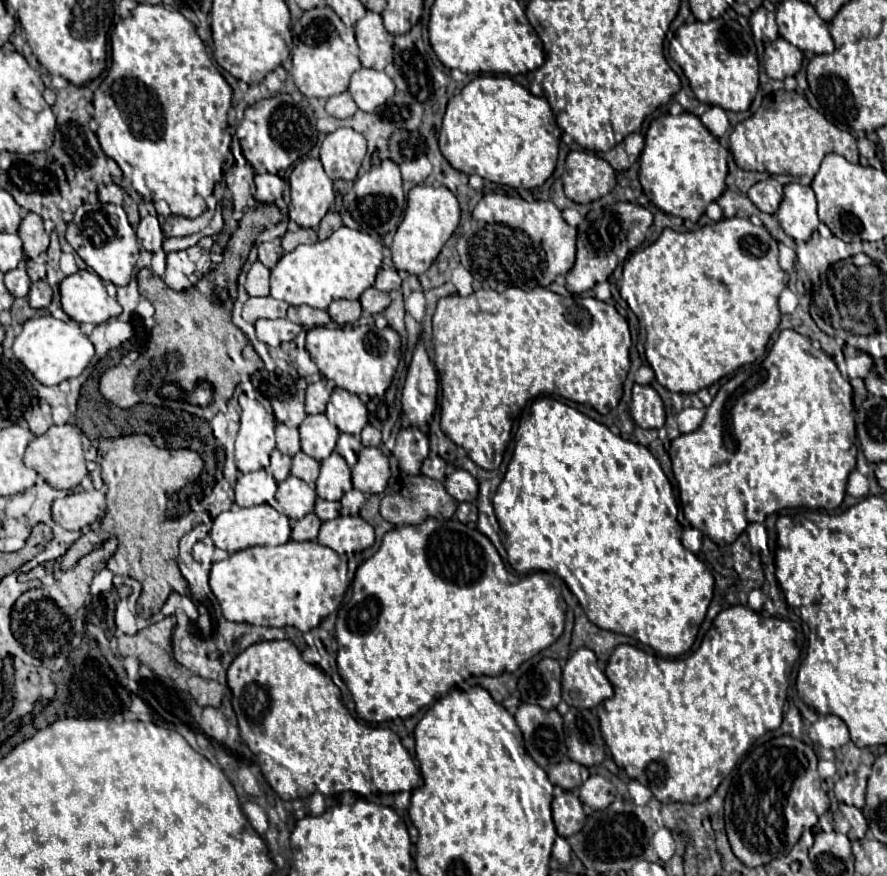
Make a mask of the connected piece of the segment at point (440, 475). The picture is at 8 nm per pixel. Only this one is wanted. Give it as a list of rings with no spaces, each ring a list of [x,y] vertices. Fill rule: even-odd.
[[[430,454],[428,458],[426,458],[426,462],[422,464],[422,470],[420,470],[424,476],[428,476],[428,478],[434,478],[434,480],[438,480],[438,482],[444,482],[444,476],[446,476],[446,462],[440,458],[440,456],[436,456],[436,454]]]

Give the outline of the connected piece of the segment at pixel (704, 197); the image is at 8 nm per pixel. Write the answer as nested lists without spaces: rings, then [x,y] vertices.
[[[682,112],[678,116],[664,114],[652,120],[646,132],[646,146],[639,158],[639,181],[644,194],[666,214],[698,220],[706,206],[720,198],[726,188],[729,151],[720,146],[698,116]]]

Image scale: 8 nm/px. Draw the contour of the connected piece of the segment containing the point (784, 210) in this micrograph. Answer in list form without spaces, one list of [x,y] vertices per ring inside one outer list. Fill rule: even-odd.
[[[790,182],[784,186],[784,198],[780,202],[778,214],[774,214],[782,230],[796,242],[810,240],[812,232],[818,228],[816,196],[810,186]]]

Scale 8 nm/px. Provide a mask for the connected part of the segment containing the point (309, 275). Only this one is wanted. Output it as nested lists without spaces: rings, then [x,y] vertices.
[[[342,226],[326,240],[300,244],[296,250],[284,254],[272,268],[270,296],[292,306],[308,304],[322,310],[338,298],[358,300],[366,288],[374,286],[376,272],[382,266],[382,250],[384,246],[374,236]]]

